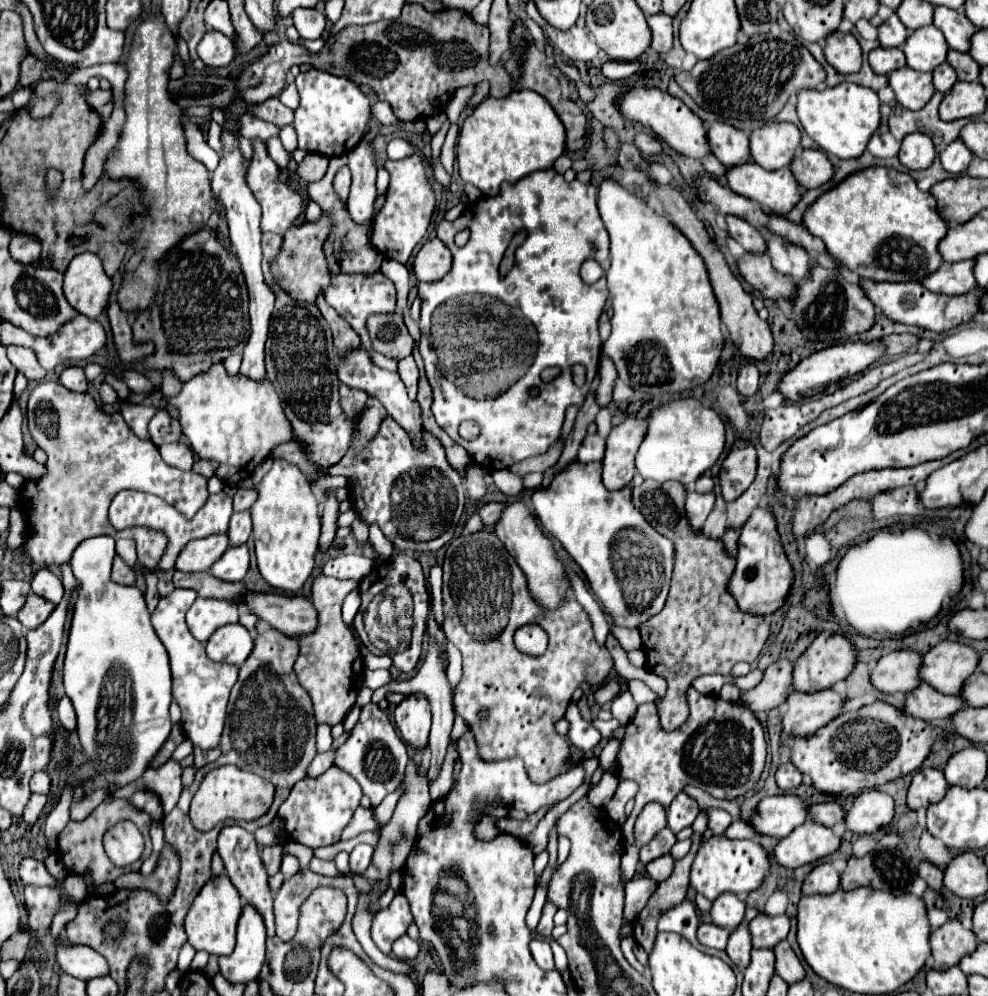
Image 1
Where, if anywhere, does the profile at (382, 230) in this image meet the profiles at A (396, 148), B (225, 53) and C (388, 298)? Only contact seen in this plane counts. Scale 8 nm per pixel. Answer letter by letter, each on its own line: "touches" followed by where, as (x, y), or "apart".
A: touches (403, 157)
B: apart
C: apart

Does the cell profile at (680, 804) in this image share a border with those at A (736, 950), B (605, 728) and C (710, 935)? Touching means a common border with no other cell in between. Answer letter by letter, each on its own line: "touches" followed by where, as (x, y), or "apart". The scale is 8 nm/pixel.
A: apart
B: apart
C: apart

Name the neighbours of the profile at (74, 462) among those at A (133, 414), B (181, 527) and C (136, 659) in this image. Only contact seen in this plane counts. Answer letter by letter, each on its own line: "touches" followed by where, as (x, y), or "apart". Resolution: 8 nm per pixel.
A: touches (132, 430)
B: touches (147, 525)
C: touches (90, 537)

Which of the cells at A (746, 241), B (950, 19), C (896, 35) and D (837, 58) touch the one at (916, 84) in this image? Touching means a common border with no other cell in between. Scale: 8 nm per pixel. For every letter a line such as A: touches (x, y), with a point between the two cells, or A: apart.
A: apart
B: apart
C: apart
D: apart

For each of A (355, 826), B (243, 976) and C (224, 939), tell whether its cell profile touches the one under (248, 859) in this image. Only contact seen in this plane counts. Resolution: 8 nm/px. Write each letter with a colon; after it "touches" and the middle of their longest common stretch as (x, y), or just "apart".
A: apart
B: touches (260, 917)
C: touches (234, 887)

